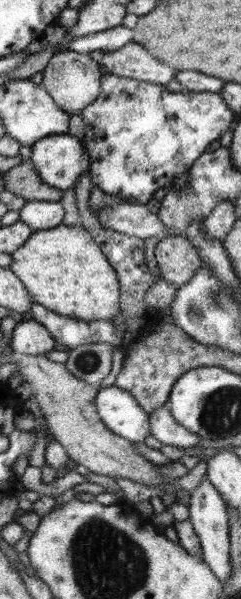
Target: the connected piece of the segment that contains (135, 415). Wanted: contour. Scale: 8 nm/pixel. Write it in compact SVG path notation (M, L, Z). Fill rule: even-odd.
M115 385L98 389L97 409L111 432L118 433L134 443L145 442L153 434L149 413L126 389Z

